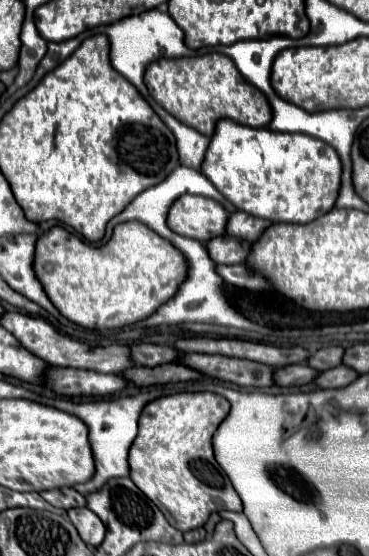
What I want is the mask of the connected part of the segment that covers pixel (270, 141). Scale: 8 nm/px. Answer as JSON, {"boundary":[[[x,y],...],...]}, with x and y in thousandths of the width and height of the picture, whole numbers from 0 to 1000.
{"boundary":[[[626,214],[583,225],[545,311],[648,379],[734,401],[837,401],[902,376],[924,290],[902,264],[821,239],[751,239],[724,228],[691,232]]]}

